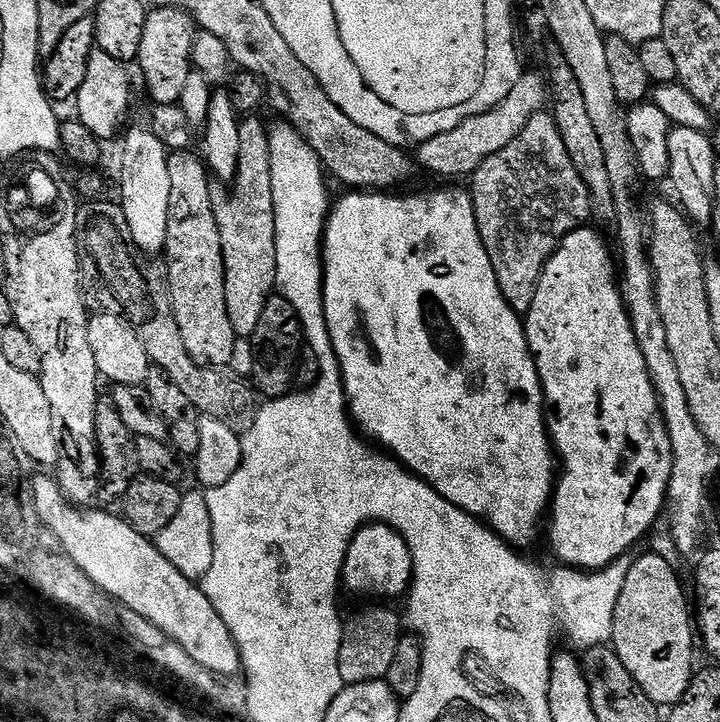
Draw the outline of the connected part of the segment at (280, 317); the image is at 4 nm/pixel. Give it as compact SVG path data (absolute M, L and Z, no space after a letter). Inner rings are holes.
M274 294L266 302L266 310L262 310L262 322L258 322L258 330L254 330L250 339L254 350L254 370L250 380L257 393L268 400L289 395L294 388L298 361L302 355L300 319L294 306L290 306L284 296Z

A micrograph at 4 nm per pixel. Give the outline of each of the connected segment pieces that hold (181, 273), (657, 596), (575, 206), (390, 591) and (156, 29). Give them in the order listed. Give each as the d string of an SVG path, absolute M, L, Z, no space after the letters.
M192 150L173 151L168 165L170 214L164 252L168 293L172 295L172 309L182 334L182 346L186 346L186 354L190 354L198 366L228 368L237 337L234 326L230 326L230 314L226 314L222 238L218 238L218 226L212 209L213 185L208 184L210 173L204 160Z
M648 550L645 556L635 557L630 566L630 574L626 574L626 583L622 585L622 595L618 597L618 606L614 606L614 630L612 631L612 639L610 647L618 654L618 658L622 662L622 666L626 666L626 670L630 670L630 678L634 678L634 682L638 682L638 686L642 690L642 694L646 694L646 698L650 698L658 706L671 706L686 694L686 690L690 686L694 675L694 667L692 668L692 640L694 644L694 612L690 607L690 596L684 593L684 584L680 581L680 576L676 573L676 568L672 565L673 561L666 556L660 556L654 550Z
M551 111L535 112L530 122L522 126L522 134L518 134L510 146L502 146L498 154L490 154L490 158L478 166L470 178L470 184L478 234L482 238L482 246L486 246L486 254L490 254L490 266L494 266L498 290L502 290L502 298L510 302L512 309L527 314L530 306L534 306L534 294L538 294L544 264L554 255L557 246L575 228L585 227L591 217L591 196L566 152Z
M366 524L359 528L352 536L350 550L346 550L346 562L344 563L344 575L342 584L356 596L373 596L376 602L392 602L405 595L412 587L412 555L406 546L406 542L390 526L385 524Z
M152 8L146 18L146 26L142 26L142 42L140 43L140 55L138 65L144 75L144 84L148 87L148 96L153 100L153 105L161 104L179 105L182 98L182 90L186 87L186 78L192 73L192 47L198 31L198 25L189 12L183 12L181 8Z

